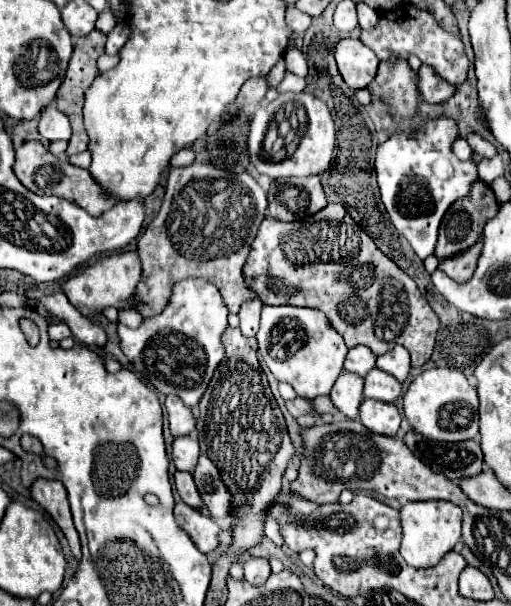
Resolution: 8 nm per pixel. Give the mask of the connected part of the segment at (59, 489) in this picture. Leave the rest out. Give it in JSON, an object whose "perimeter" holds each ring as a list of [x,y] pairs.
{"perimeter":[[[36,479],[30,487],[30,495],[38,505],[42,505],[52,515],[52,519],[64,531],[74,557],[80,559],[80,539],[78,539],[78,531],[74,529],[74,523],[72,523],[66,487],[56,479]]]}

